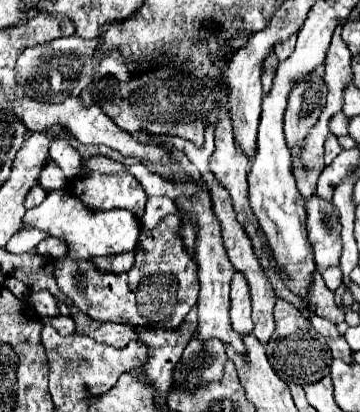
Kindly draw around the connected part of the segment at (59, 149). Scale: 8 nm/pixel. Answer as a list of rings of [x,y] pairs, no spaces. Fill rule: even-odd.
[[[55,137],[51,141],[49,147],[49,157],[63,169],[63,173],[67,175],[67,179],[77,177],[81,169],[81,156],[76,149],[74,149],[67,139]]]

